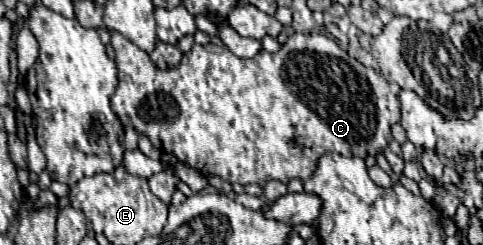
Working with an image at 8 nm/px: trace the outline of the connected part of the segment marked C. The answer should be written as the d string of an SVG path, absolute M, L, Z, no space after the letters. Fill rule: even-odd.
M111 32L111 46L115 48L115 64L119 68L119 86L111 98L111 106L117 110L123 102L127 118L121 120L129 122L149 140L153 126L159 126L159 132L163 130L169 136L169 140L163 136L161 144L181 162L205 176L219 176L231 184L257 184L263 188L269 180L283 184L291 178L307 180L317 170L319 158L327 152L359 158L367 154L377 156L387 148L391 122L401 118L401 104L391 92L389 82L373 68L365 68L351 58L333 38L323 34L293 34L279 52L269 54L261 50L259 56L247 60L237 58L225 46L195 44L183 54L181 76L179 66L159 70L147 52L119 32Z

